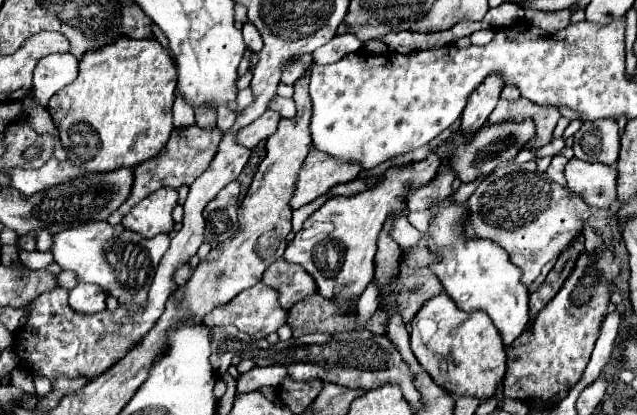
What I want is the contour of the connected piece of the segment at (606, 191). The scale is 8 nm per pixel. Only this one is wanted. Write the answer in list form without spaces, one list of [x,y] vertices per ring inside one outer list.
[[[569,160],[565,166],[569,190],[583,196],[591,208],[607,210],[617,204],[617,168],[591,164],[583,160]]]

